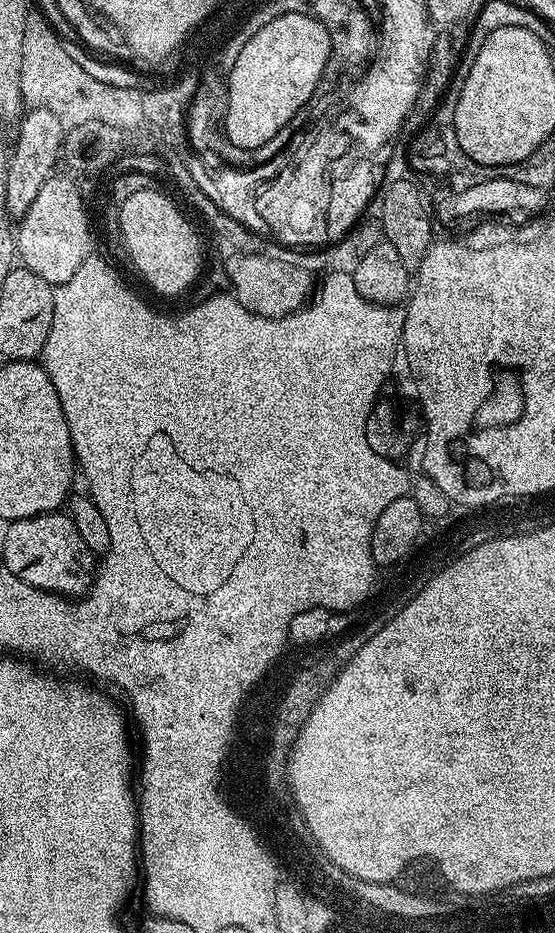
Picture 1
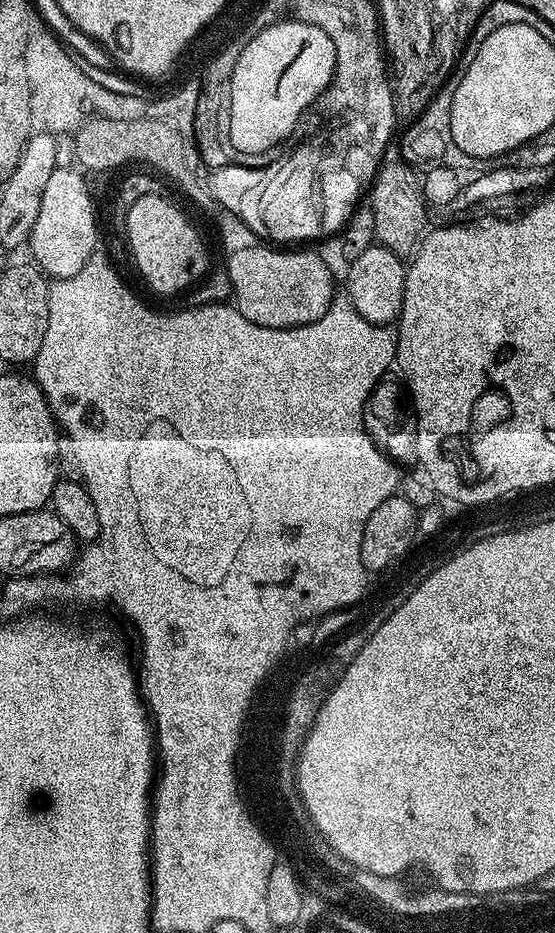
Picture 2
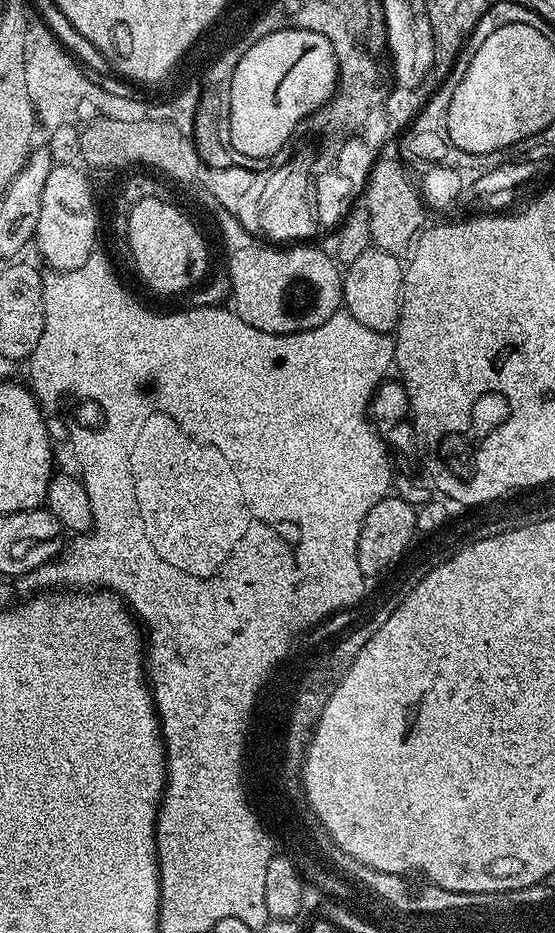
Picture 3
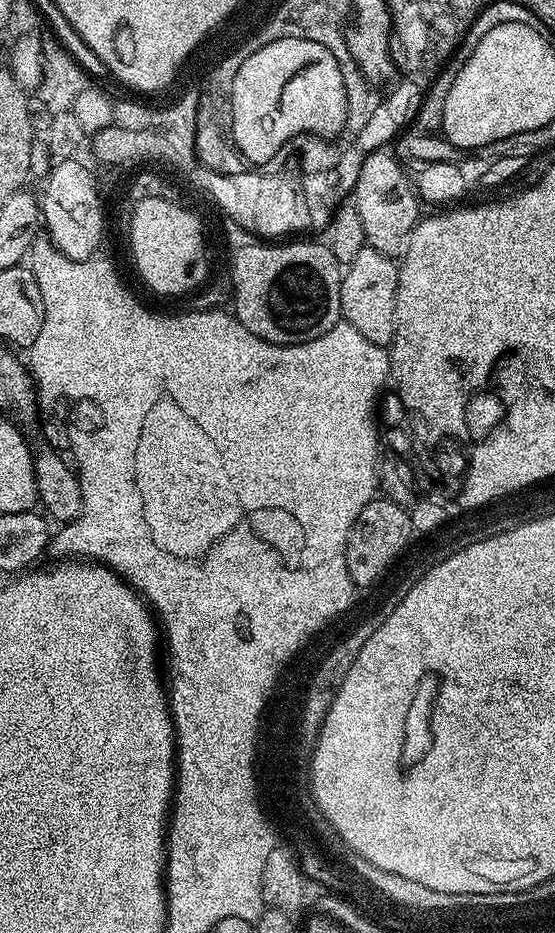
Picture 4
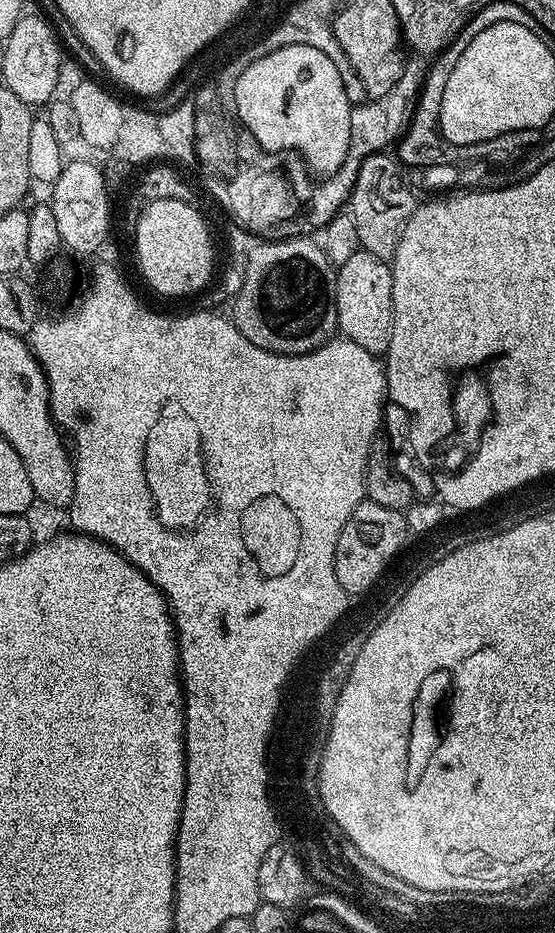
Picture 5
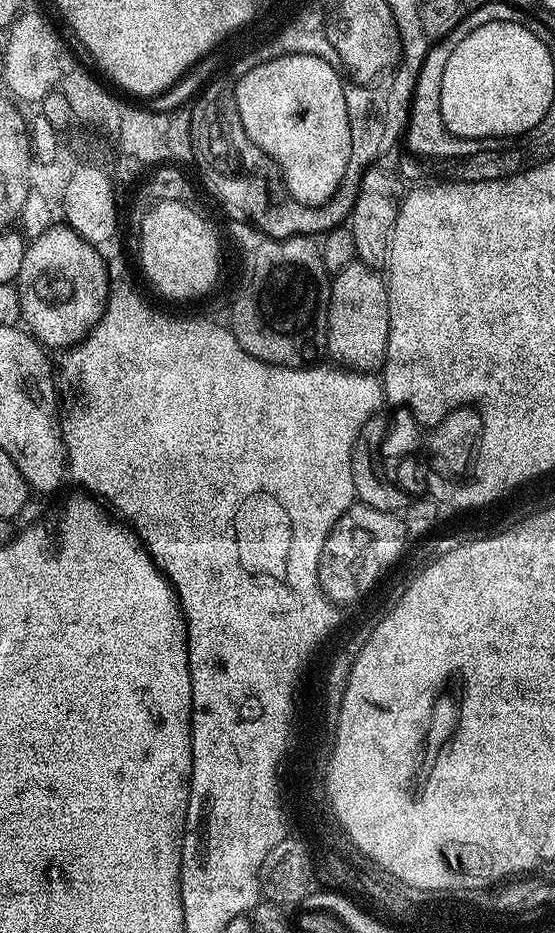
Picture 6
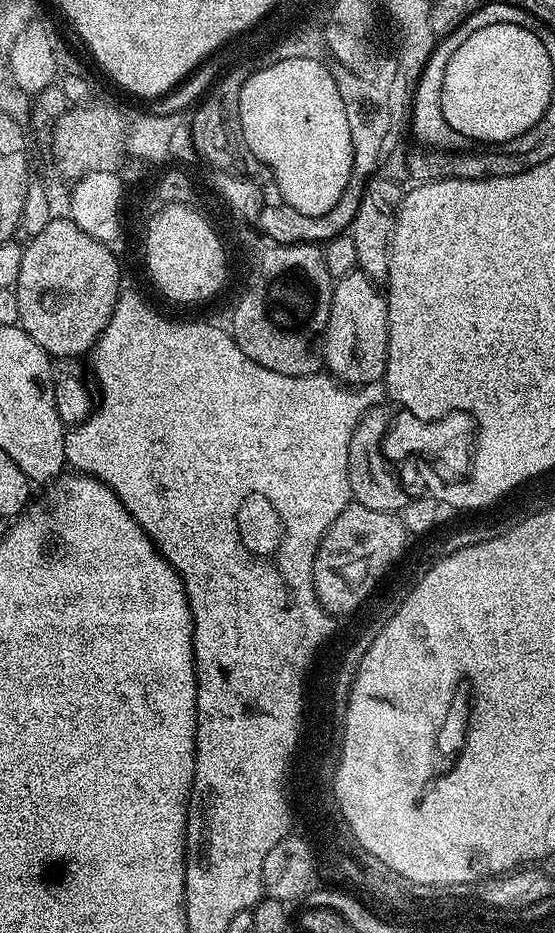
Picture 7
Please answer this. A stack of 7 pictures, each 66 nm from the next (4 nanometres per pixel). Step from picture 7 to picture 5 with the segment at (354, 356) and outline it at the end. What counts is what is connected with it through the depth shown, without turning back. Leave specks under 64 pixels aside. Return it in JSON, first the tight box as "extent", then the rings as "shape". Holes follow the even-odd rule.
{"extent":[336,250,394,357],"shape":[[[359,250],[347,259],[336,273],[336,327],[346,340],[358,342],[362,350],[383,357],[390,346],[394,326],[394,286],[392,270],[387,260]]]}

